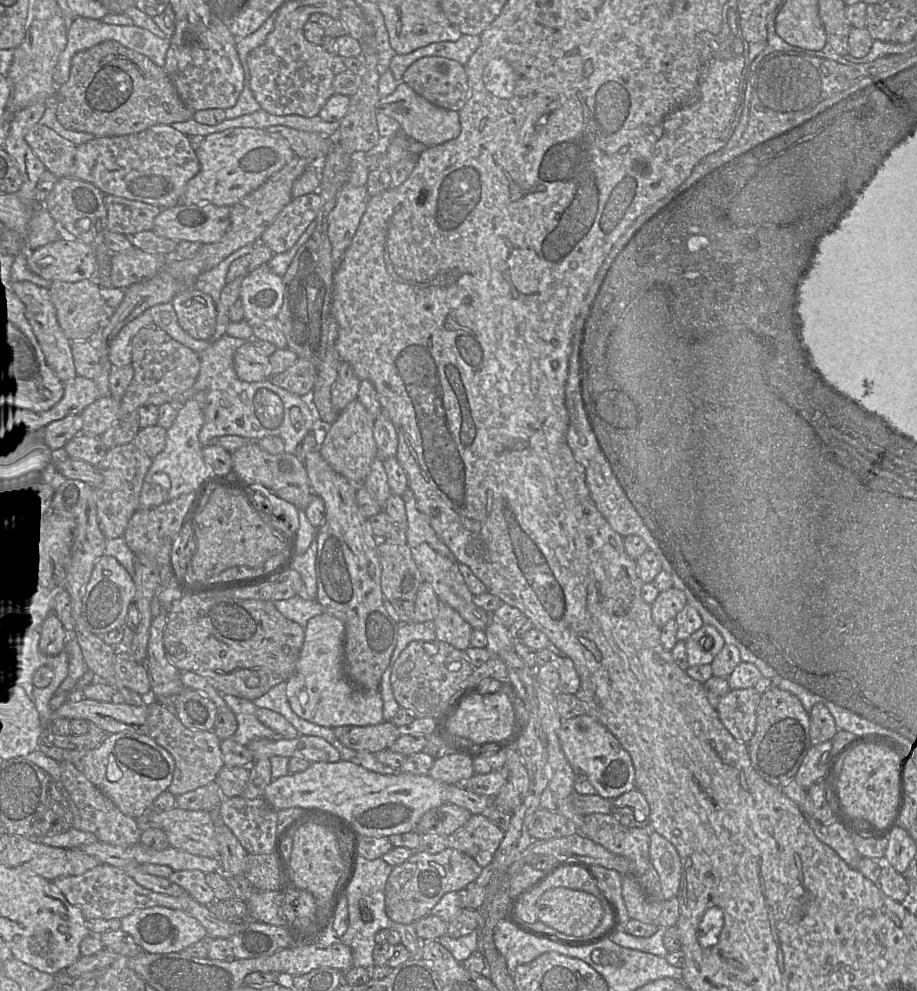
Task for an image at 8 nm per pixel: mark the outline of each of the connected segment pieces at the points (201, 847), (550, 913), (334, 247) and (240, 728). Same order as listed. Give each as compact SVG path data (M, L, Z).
M174 807L150 814L149 827L162 829L171 847L193 855L218 858L219 843L209 811Z
M565 887L545 891L537 900L538 924L545 924L565 936L590 933L602 916L601 901L594 895Z
M344 184L338 194L328 224L334 271L338 268L345 250L352 242L369 198L366 185L353 187Z
M223 694L223 700L234 713L237 730L232 739L247 746L255 739L279 740L298 737L297 730L279 713L257 708L253 701Z

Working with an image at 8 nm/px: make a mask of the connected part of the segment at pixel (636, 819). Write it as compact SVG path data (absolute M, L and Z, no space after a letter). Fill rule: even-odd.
M636 788L612 799L611 813L621 815L636 827L649 826L650 808L644 795Z

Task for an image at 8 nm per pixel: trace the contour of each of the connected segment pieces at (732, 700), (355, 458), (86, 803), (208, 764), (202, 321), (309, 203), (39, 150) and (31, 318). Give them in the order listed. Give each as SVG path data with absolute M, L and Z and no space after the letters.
M753 688L728 691L719 701L717 712L723 726L738 741L747 743L756 729L756 710L761 694Z
M355 399L337 416L320 448L320 454L334 471L347 478L356 486L364 485L371 470L373 460L378 457L373 435L375 418Z
M61 762L59 766L60 783L68 793L68 803L74 815L75 829L93 834L98 842L115 846L132 846L140 843L142 831L134 818L124 815L73 763Z
M147 697L148 736L166 749L174 759L173 778L168 791L175 796L195 790L215 781L224 766L220 742L214 731L203 731L185 727L169 705L163 705Z
M189 288L171 301L179 326L196 340L211 340L216 325L216 308L212 298Z
M319 192L292 198L265 229L259 242L269 247L274 254L287 252L316 219L321 205L322 196Z
M37 123L26 134L25 141L55 177L74 175L76 145L59 136L50 128Z
M10 282L7 286L21 302L25 318L29 324L35 343L47 364L53 369L57 377L63 382L77 376L71 352L71 341L60 328L54 306L47 288L30 282Z

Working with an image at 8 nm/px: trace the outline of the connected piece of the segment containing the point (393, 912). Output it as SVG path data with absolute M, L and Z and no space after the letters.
M447 847L443 851L430 854L425 851L413 851L403 863L393 866L385 886L385 911L387 916L400 924L415 924L430 914L432 908L444 894L459 891L471 882L475 882L482 867L467 854Z

